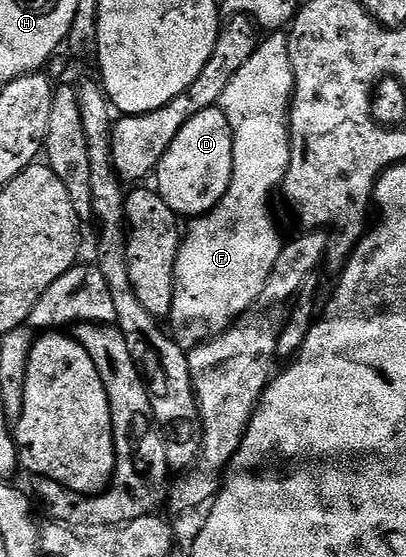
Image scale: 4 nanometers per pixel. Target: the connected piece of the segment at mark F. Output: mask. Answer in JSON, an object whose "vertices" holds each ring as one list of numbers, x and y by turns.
{"vertices":[[271,32,260,41,259,46,253,52,253,56,249,56,249,60,242,66,238,72,233,75,233,80,229,80,225,92,221,92,221,100,218,107,225,112,225,120,229,120,229,128,235,133,233,136,233,172,231,173,231,183,225,192,225,196,215,207,207,214,201,214,197,218,190,219,188,228,182,235,179,243,179,255,177,256,177,264,175,265,175,299,173,300,173,308,171,309,171,317,169,319,169,333,181,349,192,351,196,346,200,346,209,338,214,338,216,334,223,333,228,326,234,323,236,318,248,310,257,300,257,296,261,296,261,288,265,288,265,284,269,280,269,276,273,272,273,264,277,264,277,256,281,256,285,245,285,238,279,235,279,226,275,223,275,218,271,215,271,193,280,189,285,172,289,168,289,160,291,159,291,128,289,125,289,115,291,113,291,96,295,92,295,77,293,76,293,64,289,60,289,44,287,43,286,33]]}

